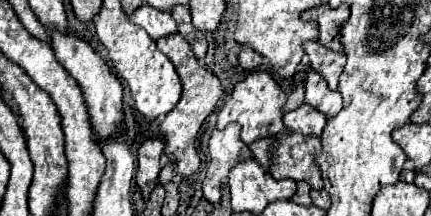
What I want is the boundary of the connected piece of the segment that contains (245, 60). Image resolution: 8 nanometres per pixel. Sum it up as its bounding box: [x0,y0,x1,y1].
[238,47,262,69]

